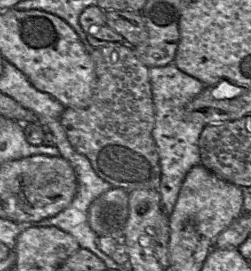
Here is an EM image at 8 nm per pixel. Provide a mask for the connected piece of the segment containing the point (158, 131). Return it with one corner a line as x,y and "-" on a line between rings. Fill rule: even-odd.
174,63
149,67
149,77
155,118
152,135
157,146
161,168
159,192
162,208
167,215
170,215
186,174
192,167
201,164
199,137
204,124
185,120
185,108
203,91
205,85
200,80
181,71

